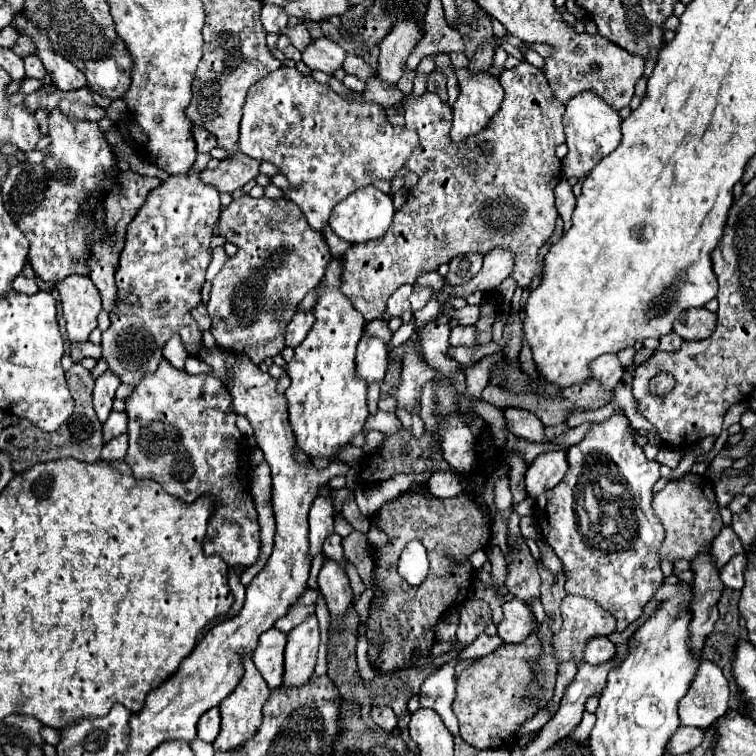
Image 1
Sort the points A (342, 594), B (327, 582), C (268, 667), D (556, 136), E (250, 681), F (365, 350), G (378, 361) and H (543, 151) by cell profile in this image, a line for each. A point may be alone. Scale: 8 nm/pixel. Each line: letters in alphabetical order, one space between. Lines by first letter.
A B
C
D H
E
F G

